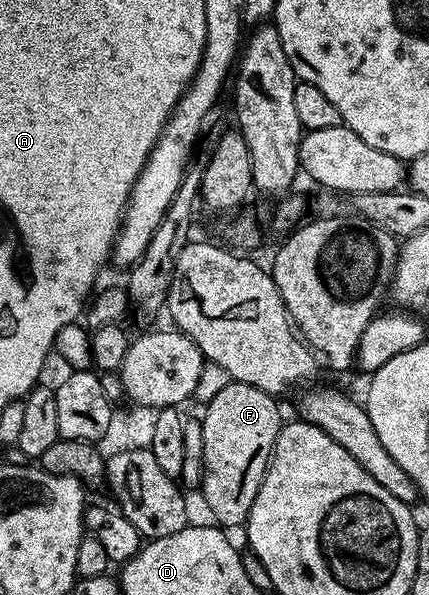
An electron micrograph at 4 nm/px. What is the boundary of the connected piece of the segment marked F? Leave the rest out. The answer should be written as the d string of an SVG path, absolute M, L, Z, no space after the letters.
M230 380L229 385L204 406L205 417L202 416L200 422L205 470L199 493L205 496L205 505L213 512L212 520L218 526L241 527L248 522L283 424L277 401L274 394L259 391L259 387Z

